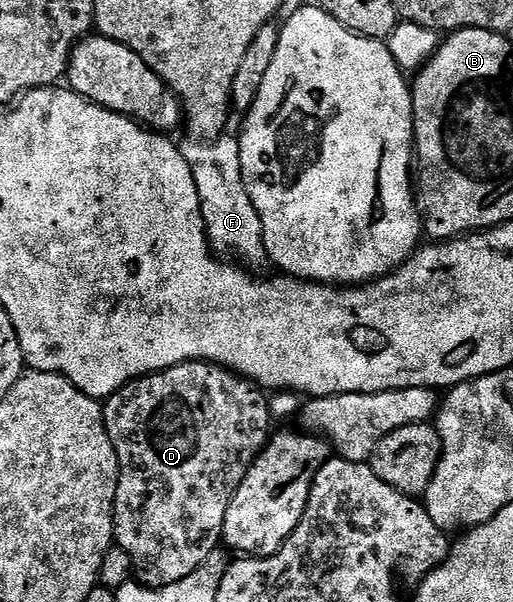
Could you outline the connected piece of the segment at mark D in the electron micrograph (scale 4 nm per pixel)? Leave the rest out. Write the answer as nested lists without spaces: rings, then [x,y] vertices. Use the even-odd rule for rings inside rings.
[[[194,360],[168,368],[165,372],[154,372],[150,376],[141,376],[140,379],[133,380],[107,401],[106,412],[110,417],[108,430],[112,434],[112,441],[116,444],[116,452],[120,455],[120,482],[116,495],[115,543],[130,554],[134,561],[135,571],[139,575],[141,572],[145,576],[143,579],[149,585],[163,586],[182,582],[182,578],[194,574],[194,570],[203,566],[210,558],[210,554],[221,547],[226,512],[230,510],[234,494],[238,490],[238,486],[242,486],[242,478],[246,478],[250,466],[260,456],[260,452],[268,443],[270,433],[273,431],[274,417],[269,397],[266,395],[265,389],[258,384],[253,384],[248,377],[240,375],[239,372],[231,372],[229,368],[224,368],[221,364],[209,364],[202,360]]]

